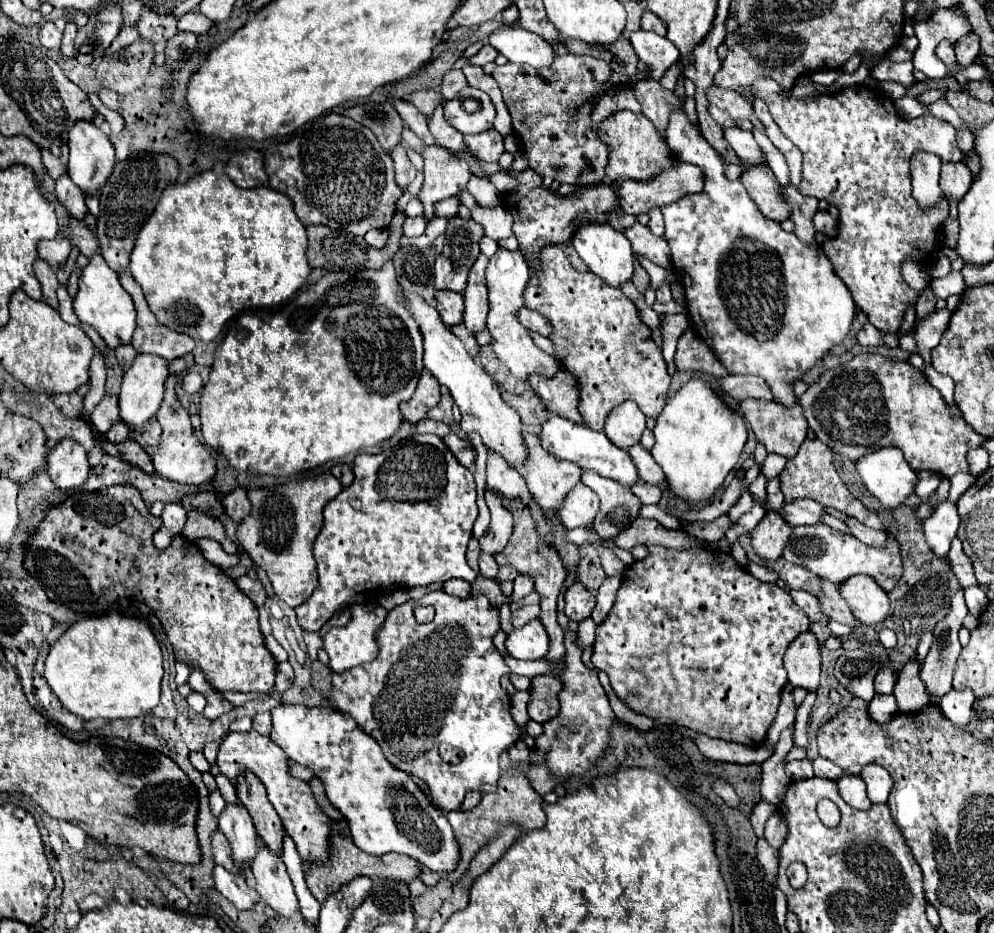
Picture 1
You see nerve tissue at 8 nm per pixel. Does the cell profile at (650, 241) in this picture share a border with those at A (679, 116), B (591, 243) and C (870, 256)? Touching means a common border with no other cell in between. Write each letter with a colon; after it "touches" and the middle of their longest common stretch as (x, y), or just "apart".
A: touches (669, 249)
B: touches (629, 242)
C: apart

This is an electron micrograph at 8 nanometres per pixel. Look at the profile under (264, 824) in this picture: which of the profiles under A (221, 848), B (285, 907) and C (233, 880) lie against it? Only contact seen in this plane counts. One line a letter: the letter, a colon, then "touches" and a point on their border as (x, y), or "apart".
A: apart
B: touches (268, 847)
C: apart

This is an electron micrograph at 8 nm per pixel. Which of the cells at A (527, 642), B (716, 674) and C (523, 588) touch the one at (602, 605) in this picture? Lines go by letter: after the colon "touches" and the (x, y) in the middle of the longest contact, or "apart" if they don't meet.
A: apart
B: touches (613, 603)
C: apart

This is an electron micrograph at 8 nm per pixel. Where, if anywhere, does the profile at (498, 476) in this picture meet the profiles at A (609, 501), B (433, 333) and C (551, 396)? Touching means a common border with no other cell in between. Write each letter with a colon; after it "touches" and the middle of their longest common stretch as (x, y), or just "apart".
A: apart
B: touches (505, 461)
C: apart

